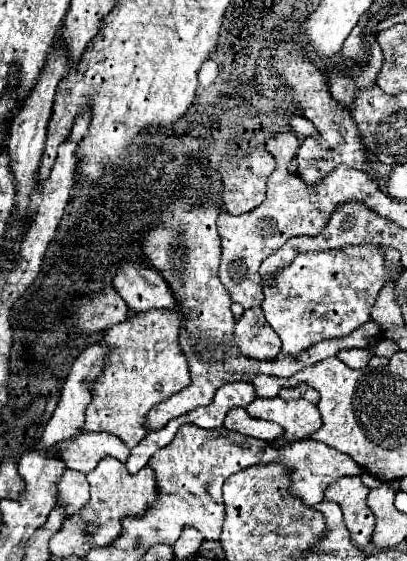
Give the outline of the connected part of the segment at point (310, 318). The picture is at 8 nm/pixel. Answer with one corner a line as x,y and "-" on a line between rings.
348,246
342,250
324,250
324,252
304,252
298,254
292,264
276,270
272,276
272,284
264,284
264,302
262,310
266,322
278,332
282,340
282,354
298,358
306,348
318,344
324,338
342,338
354,332
358,326
370,320
370,308
384,286
384,250
380,246

